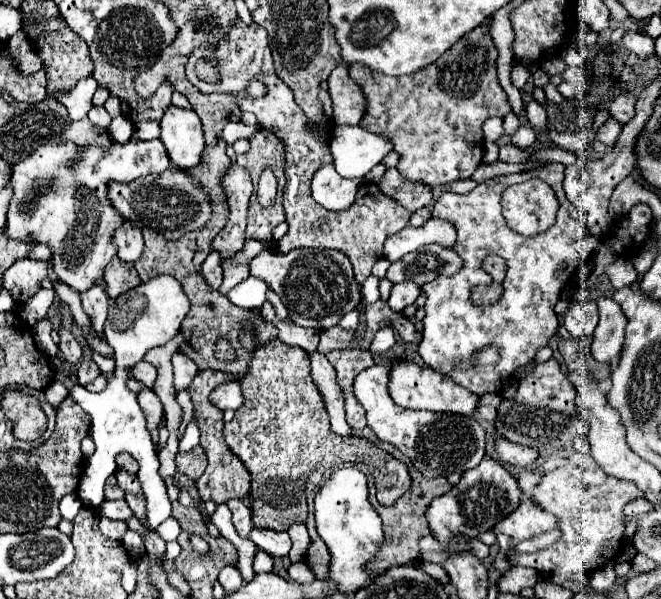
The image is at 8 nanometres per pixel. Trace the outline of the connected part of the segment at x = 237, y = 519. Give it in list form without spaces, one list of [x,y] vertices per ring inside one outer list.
[[[237,498],[229,500],[227,506],[229,506],[231,514],[233,514],[233,526],[235,526],[237,534],[239,534],[241,538],[247,538],[247,540],[249,540],[249,532],[253,530],[251,510],[249,510],[241,500],[237,500]]]

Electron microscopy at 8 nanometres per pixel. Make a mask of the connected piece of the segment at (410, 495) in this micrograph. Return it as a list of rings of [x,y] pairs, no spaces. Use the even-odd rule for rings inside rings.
[[[389,444],[389,454],[393,454],[397,460],[401,460],[407,466],[407,470],[411,474],[411,488],[393,506],[381,506],[376,499],[376,489],[372,475],[369,474],[367,466],[364,464],[360,466],[360,469],[367,477],[369,495],[372,499],[371,504],[377,510],[377,514],[381,516],[381,520],[383,520],[383,534],[385,534],[385,544],[381,546],[379,556],[375,556],[373,562],[369,562],[371,572],[387,570],[389,566],[399,566],[399,564],[411,562],[411,560],[415,560],[419,556],[419,540],[423,536],[429,536],[429,524],[427,524],[427,518],[425,518],[425,510],[427,510],[427,506],[431,504],[433,498],[437,498],[437,496],[451,490],[451,484],[447,482],[447,478],[425,478],[419,470],[415,470],[413,462],[409,458],[405,458],[405,454],[401,454],[393,444]]]

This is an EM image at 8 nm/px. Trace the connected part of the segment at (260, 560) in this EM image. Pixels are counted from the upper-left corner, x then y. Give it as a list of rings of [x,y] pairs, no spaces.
[[[257,550],[255,558],[253,558],[253,570],[255,570],[257,574],[261,574],[261,572],[271,572],[271,570],[273,570],[273,556],[265,554],[263,550]]]

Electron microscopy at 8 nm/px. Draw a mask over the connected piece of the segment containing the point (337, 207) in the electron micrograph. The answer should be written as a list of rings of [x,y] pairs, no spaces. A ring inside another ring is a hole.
[[[323,166],[315,172],[311,183],[313,200],[325,210],[341,212],[347,210],[355,202],[355,194],[361,182],[341,178],[333,166]]]

